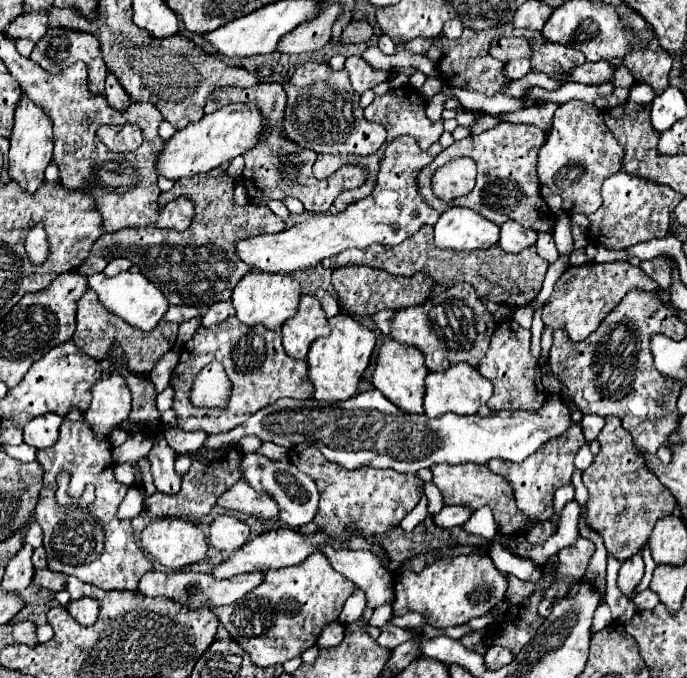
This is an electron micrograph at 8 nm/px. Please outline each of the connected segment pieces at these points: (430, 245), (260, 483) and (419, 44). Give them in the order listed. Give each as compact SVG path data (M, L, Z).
M422 226L414 236L404 240L396 246L382 246L372 244L366 250L346 250L336 256L322 260L324 268L340 268L342 264L366 264L372 268L382 268L396 276L412 276L416 272L428 272L436 284L452 286L458 282L468 282L474 286L480 298L488 298L496 304L510 304L510 306L528 306L530 300L540 292L548 264L544 258L536 254L536 248L526 248L520 254L508 254L498 244L488 250L472 250L472 252L456 252L436 248L432 226Z
M244 454L242 464L240 464L240 472L242 478L258 492L270 494L278 506L280 506L280 520L290 526L290 528L300 528L308 522L314 520L316 512L318 512L318 488L316 484L310 480L310 476L306 476L304 472L300 472L288 458L284 460L270 460L266 456L260 454Z
M438 36L436 40L410 40L410 42L404 44L404 46L406 46L406 50L412 50L412 52L416 52L416 54L426 54L428 48L430 48L434 42L438 42L438 40L442 40L442 36Z

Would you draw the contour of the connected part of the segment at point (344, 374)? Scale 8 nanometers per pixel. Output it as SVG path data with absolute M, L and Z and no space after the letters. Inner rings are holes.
M338 314L334 318L328 318L330 334L314 340L306 362L308 362L308 376L314 386L312 398L318 402L342 402L356 394L358 382L370 364L370 354L376 344L376 336L372 330L364 328L356 318L348 314Z

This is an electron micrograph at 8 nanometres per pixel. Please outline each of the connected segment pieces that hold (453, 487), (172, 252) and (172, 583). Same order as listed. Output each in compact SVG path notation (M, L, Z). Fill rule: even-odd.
M436 464L432 466L434 472L434 484L444 496L446 506L468 506L472 512L476 512L482 506L490 506L494 512L494 520L498 526L498 532L502 536L526 536L532 530L532 524L538 524L538 520L532 520L530 516L524 516L516 508L512 486L506 484L506 480L498 474L494 474L486 464Z
M222 168L176 180L170 192L160 194L160 202L168 202L170 194L184 194L196 202L196 218L188 230L176 232L146 226L104 232L94 242L88 260L78 268L78 272L92 276L102 272L112 258L122 256L140 266L140 272L164 292L170 304L186 304L206 310L210 304L228 300L236 282L250 272L248 266L234 258L234 242L242 238L242 226L246 226L246 238L250 238L266 232L280 232L284 230L284 222L268 208L234 204L234 178L230 178Z
M152 570L140 578L138 592L142 592L144 596L168 596L170 600L176 600L190 608L200 608L204 606L204 602L210 602L212 606L226 606L226 604L234 604L244 594L248 594L252 588L260 586L260 582L264 582L264 576L266 576L264 572L252 572L252 574L238 574L228 580L214 580L210 574L200 574L200 572L164 574L164 572Z

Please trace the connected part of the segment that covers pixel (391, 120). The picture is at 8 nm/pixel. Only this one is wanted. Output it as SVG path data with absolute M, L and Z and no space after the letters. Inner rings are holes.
M400 86L376 98L372 106L366 108L368 120L382 122L384 126L400 126L400 136L410 134L418 140L418 146L430 148L442 136L442 120L430 122L426 116L426 100L418 96L412 86Z

